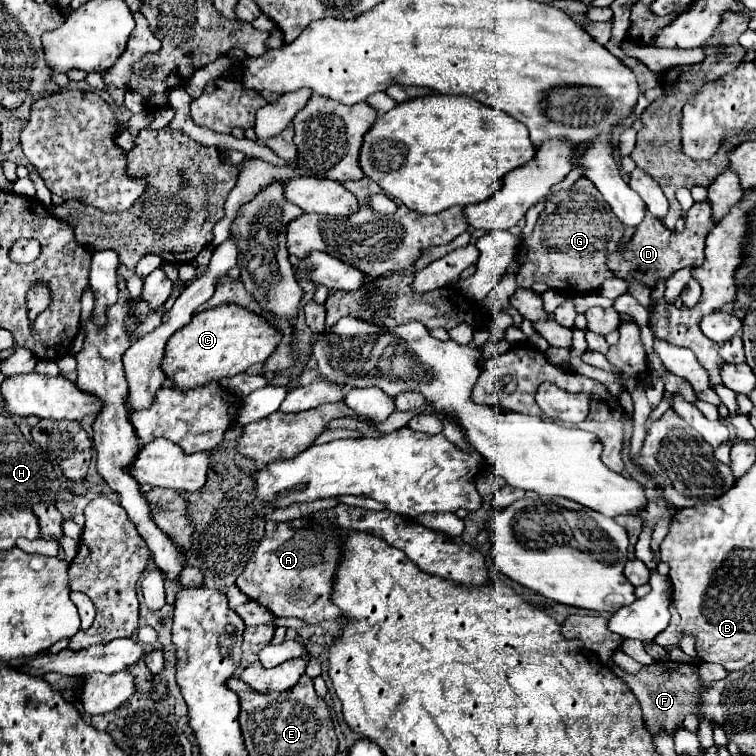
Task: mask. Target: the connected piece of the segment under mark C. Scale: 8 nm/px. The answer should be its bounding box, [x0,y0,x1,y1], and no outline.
[160,308,280,388]

